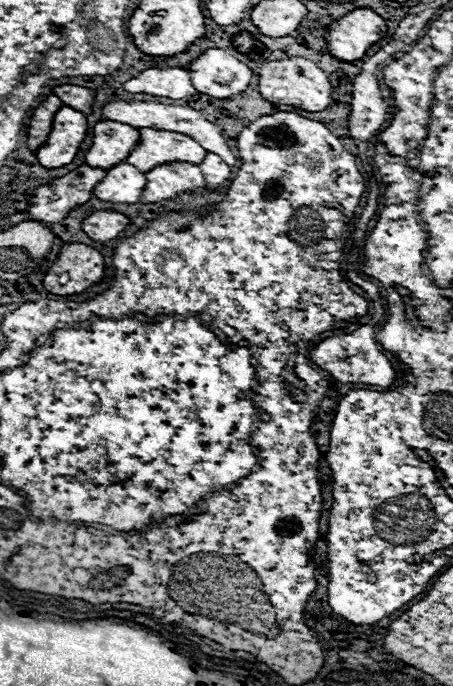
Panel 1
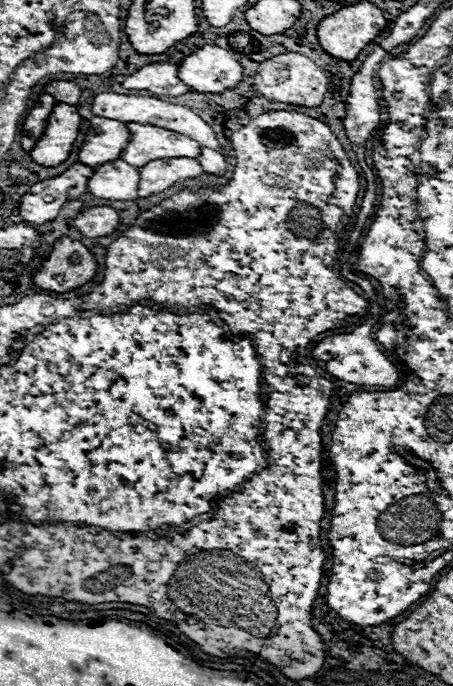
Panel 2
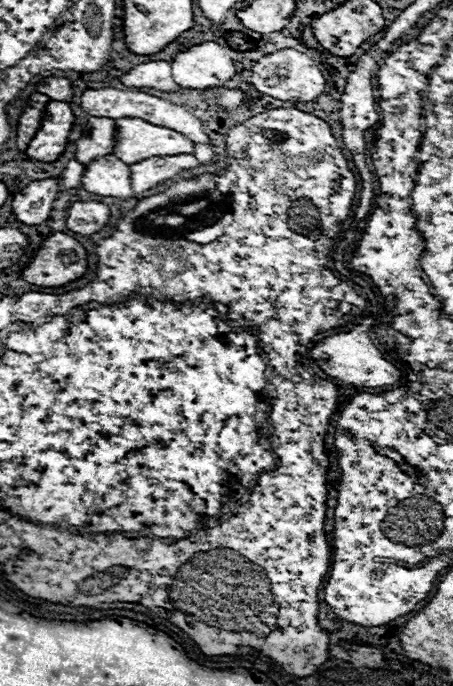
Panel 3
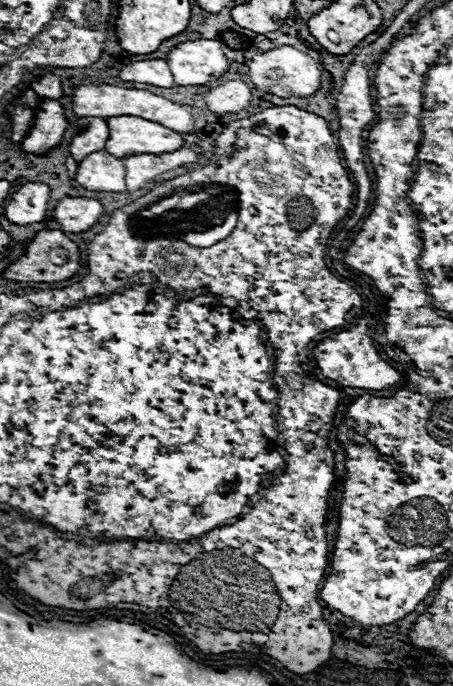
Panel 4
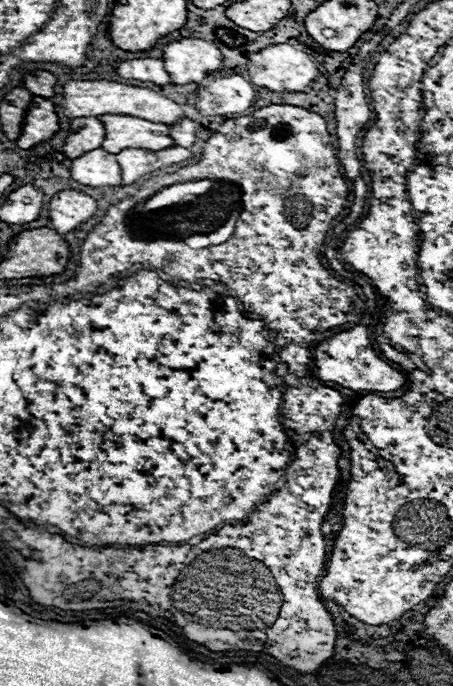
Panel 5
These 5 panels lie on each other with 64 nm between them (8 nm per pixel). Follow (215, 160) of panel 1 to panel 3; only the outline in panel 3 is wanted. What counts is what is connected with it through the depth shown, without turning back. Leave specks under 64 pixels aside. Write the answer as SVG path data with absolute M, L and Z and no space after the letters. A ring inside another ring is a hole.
M196 144L196 152L194 152L194 156L200 160L200 164L210 164L210 162L216 160L214 150L212 150L210 146L206 146L206 144Z

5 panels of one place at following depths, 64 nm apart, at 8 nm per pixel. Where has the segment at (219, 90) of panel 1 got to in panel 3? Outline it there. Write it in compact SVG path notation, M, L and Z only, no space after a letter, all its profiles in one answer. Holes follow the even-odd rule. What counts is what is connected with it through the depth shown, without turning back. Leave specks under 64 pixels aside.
M204 42L204 44L196 44L188 48L186 52L178 52L172 62L172 72L174 72L176 82L180 82L180 86L206 90L206 88L220 88L228 80L232 80L236 76L236 66L222 46L218 46L216 42Z

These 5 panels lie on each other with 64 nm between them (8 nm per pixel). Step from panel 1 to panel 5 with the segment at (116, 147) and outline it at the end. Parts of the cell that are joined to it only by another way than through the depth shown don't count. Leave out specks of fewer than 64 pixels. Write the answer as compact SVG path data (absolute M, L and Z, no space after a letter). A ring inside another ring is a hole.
M76 118L70 124L70 134L64 144L66 158L80 158L82 154L102 146L106 136L104 124L98 118Z

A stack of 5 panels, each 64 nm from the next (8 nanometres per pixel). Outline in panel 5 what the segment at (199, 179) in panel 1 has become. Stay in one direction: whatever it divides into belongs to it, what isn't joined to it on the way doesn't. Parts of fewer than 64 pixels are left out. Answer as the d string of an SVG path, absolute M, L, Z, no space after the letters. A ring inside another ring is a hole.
M172 146L172 150L160 150L160 152L144 152L144 150L122 150L116 158L122 168L124 184L134 184L136 180L152 174L154 170L160 170L170 164L178 164L184 160L190 160L194 154L182 146Z

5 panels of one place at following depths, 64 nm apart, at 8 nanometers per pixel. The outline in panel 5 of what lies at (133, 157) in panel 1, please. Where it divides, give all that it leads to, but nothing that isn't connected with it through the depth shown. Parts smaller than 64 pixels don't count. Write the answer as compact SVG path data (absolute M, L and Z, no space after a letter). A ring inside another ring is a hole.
M106 114L100 116L106 126L106 138L102 148L110 154L120 154L126 148L140 150L164 150L174 146L168 126L160 122L148 122L136 116Z

